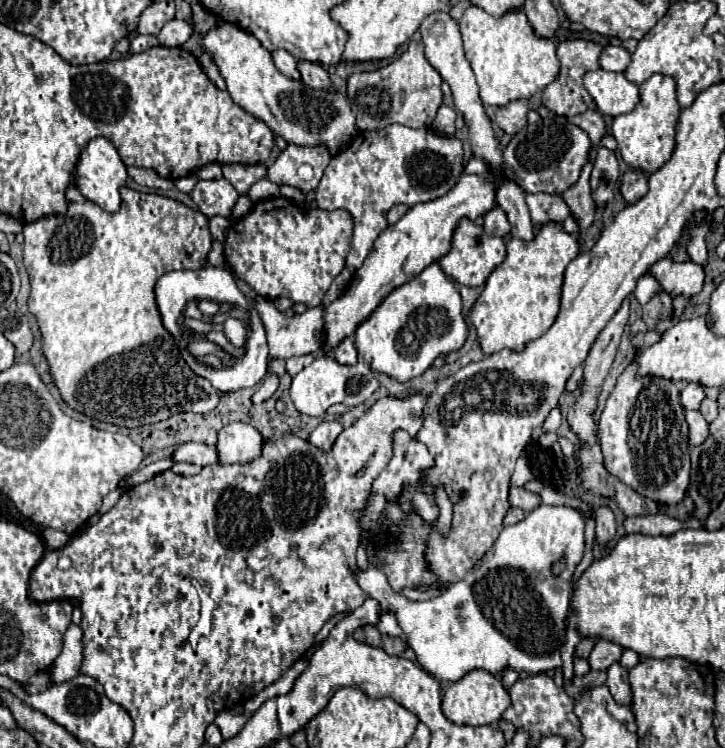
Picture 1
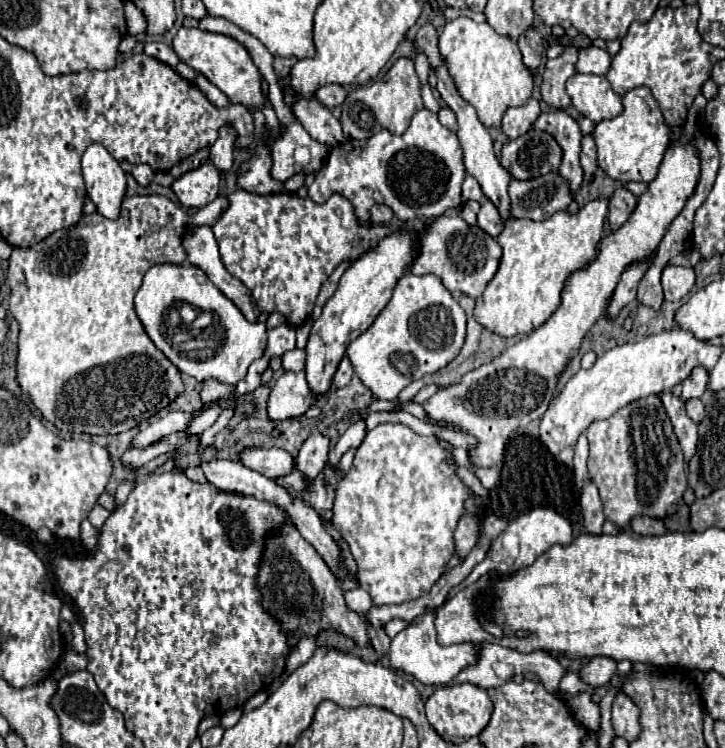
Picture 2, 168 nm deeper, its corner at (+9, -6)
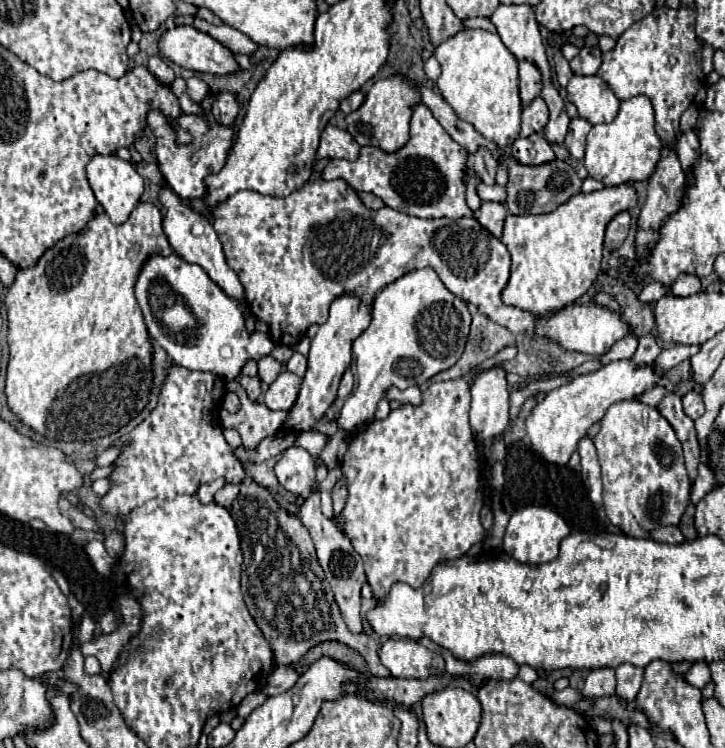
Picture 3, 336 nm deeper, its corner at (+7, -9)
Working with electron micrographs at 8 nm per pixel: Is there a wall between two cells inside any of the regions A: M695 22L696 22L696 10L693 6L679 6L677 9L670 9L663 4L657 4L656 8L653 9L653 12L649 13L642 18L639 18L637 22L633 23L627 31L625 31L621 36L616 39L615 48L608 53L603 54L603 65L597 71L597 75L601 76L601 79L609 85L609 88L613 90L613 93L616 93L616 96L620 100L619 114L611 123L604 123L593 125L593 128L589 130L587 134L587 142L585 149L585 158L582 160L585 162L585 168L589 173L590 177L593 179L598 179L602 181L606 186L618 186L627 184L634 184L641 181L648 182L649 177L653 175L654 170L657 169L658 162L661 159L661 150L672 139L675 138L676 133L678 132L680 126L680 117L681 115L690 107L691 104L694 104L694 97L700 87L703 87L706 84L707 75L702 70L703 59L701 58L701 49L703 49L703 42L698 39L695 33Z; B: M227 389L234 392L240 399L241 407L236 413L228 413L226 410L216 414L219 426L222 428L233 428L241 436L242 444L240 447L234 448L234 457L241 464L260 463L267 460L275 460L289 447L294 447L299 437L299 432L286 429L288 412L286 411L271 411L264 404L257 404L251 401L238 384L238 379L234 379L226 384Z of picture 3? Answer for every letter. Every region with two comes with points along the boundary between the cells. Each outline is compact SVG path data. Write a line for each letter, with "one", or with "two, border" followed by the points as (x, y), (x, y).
A: two, border (620, 101), (630, 96), (644, 94), (653, 107), (654, 129), (664, 145)
B: two, border (285, 428), (281, 427), (274, 433), (265, 436), (253, 448), (248, 448), (242, 444)

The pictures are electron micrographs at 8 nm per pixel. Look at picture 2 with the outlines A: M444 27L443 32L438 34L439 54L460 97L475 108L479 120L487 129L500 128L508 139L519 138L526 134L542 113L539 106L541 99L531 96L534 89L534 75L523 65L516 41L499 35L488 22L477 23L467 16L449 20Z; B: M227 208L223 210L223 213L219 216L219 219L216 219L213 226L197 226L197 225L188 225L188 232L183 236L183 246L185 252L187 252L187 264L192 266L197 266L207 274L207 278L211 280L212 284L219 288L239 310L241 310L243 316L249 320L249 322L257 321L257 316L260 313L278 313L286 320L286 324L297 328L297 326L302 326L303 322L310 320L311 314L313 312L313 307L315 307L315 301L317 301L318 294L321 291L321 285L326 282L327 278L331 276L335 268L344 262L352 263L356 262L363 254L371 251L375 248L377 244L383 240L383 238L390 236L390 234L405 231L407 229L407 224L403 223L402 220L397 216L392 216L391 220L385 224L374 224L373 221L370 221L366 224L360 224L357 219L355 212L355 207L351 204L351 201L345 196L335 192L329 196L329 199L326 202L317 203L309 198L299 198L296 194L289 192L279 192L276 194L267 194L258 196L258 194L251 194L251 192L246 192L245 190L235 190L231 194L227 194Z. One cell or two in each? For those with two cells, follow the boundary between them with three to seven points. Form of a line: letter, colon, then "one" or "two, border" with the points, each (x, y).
A: two, border (532, 97), (522, 105), (511, 106), (502, 115), (500, 127)
B: two, border (212, 227), (224, 267), (248, 289), (260, 312)

